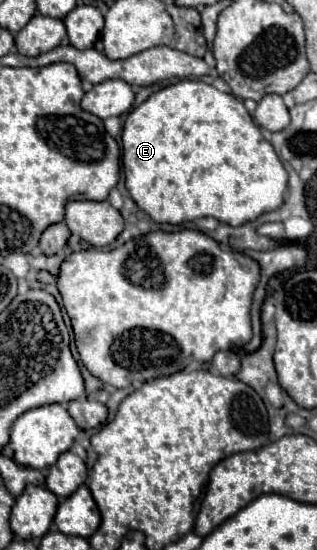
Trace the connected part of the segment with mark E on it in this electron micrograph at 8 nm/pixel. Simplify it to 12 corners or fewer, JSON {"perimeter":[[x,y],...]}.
{"perimeter":[[177,81],[123,125],[155,223],[239,227],[287,171],[235,95]]}

